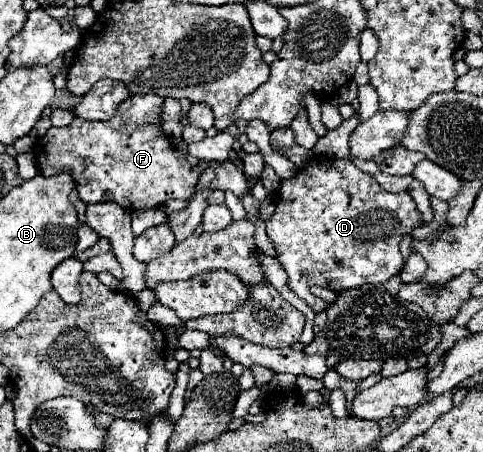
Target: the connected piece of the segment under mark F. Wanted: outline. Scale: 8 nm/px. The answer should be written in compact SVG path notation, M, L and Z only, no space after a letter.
M127 97L109 121L73 119L67 127L53 127L37 141L35 159L41 175L71 169L83 203L115 201L127 211L161 207L169 199L189 199L207 163L189 169L187 159L159 129L163 97Z

